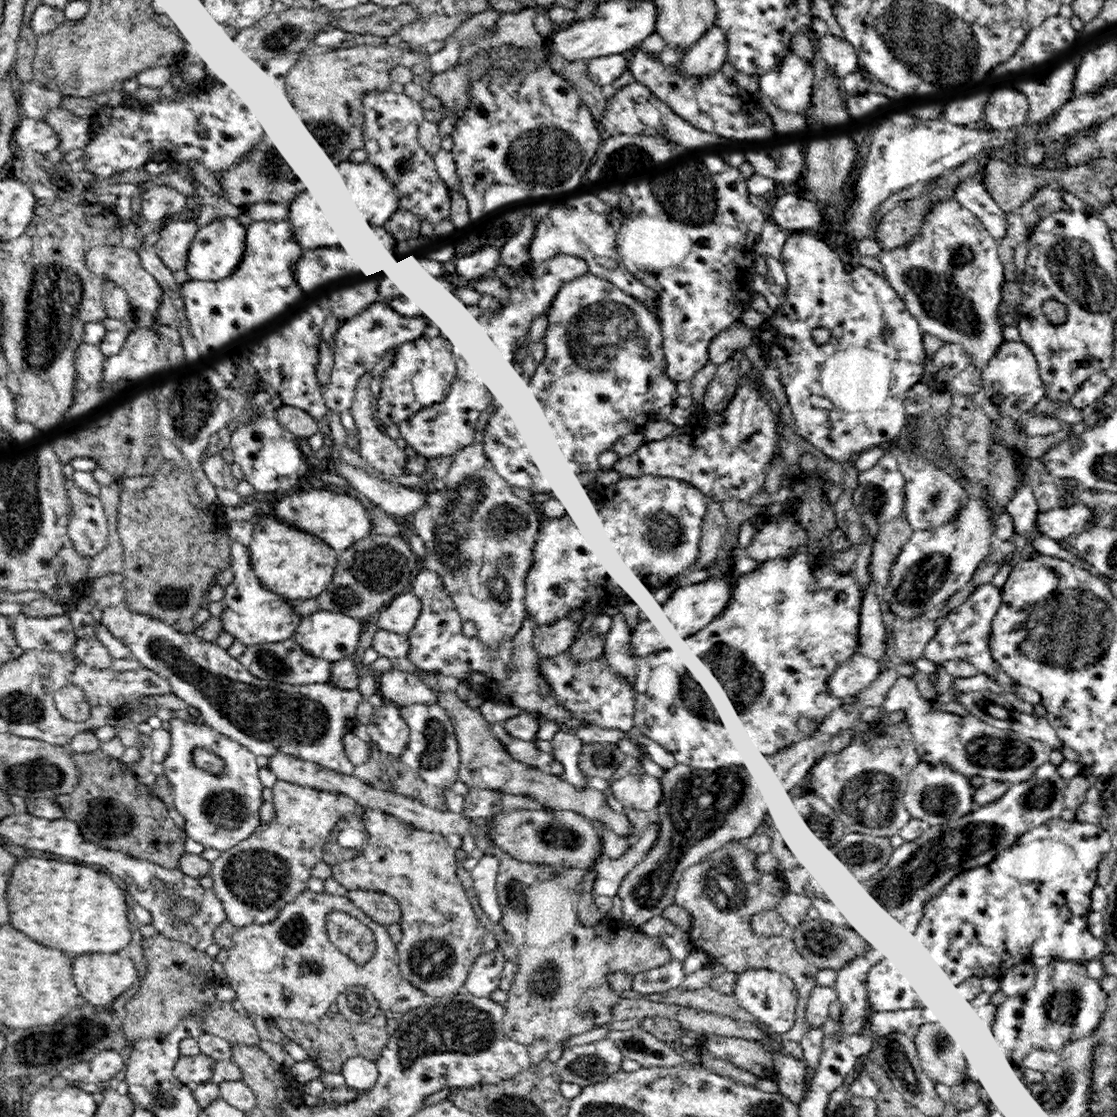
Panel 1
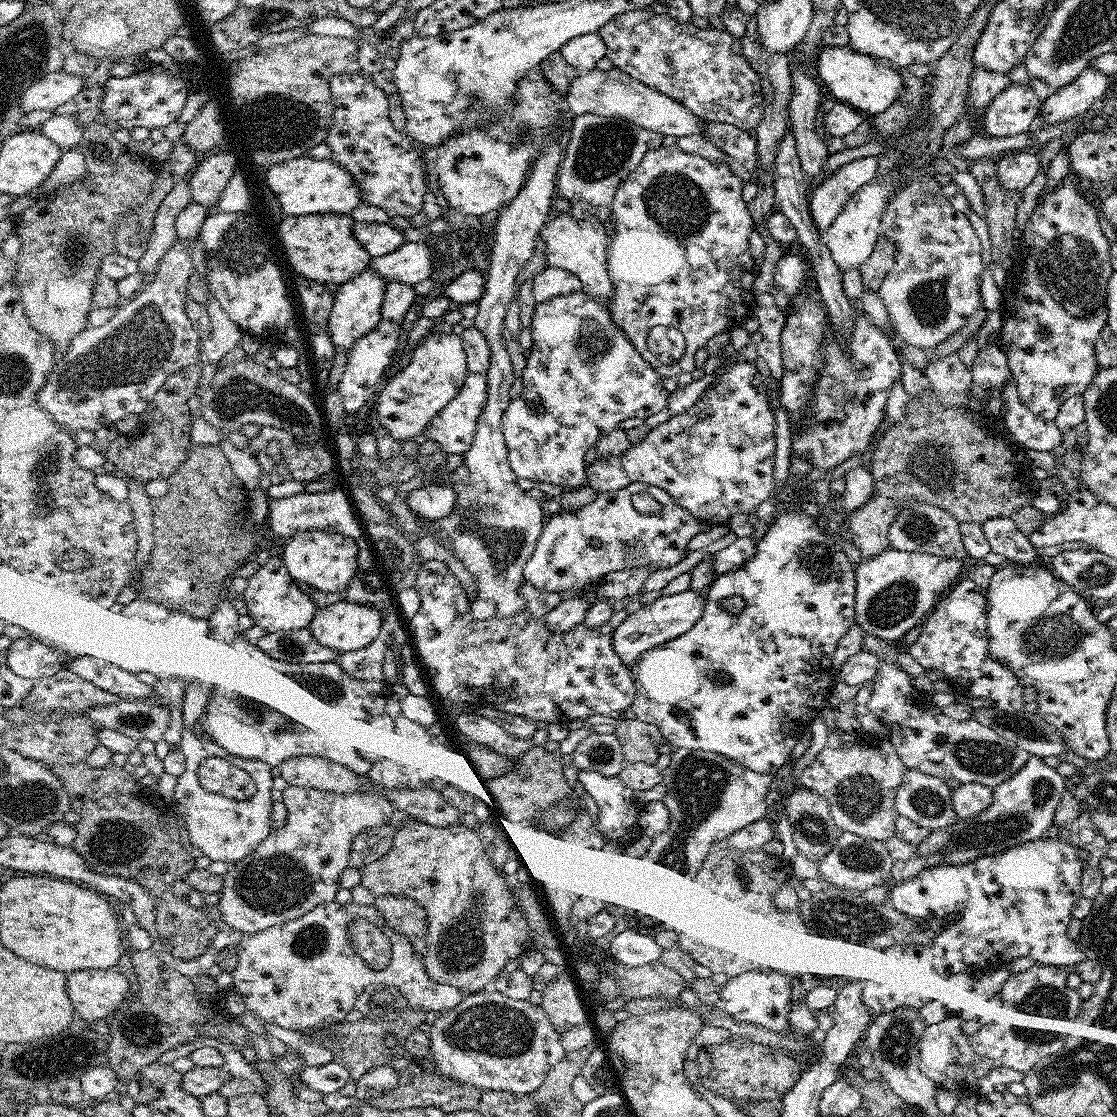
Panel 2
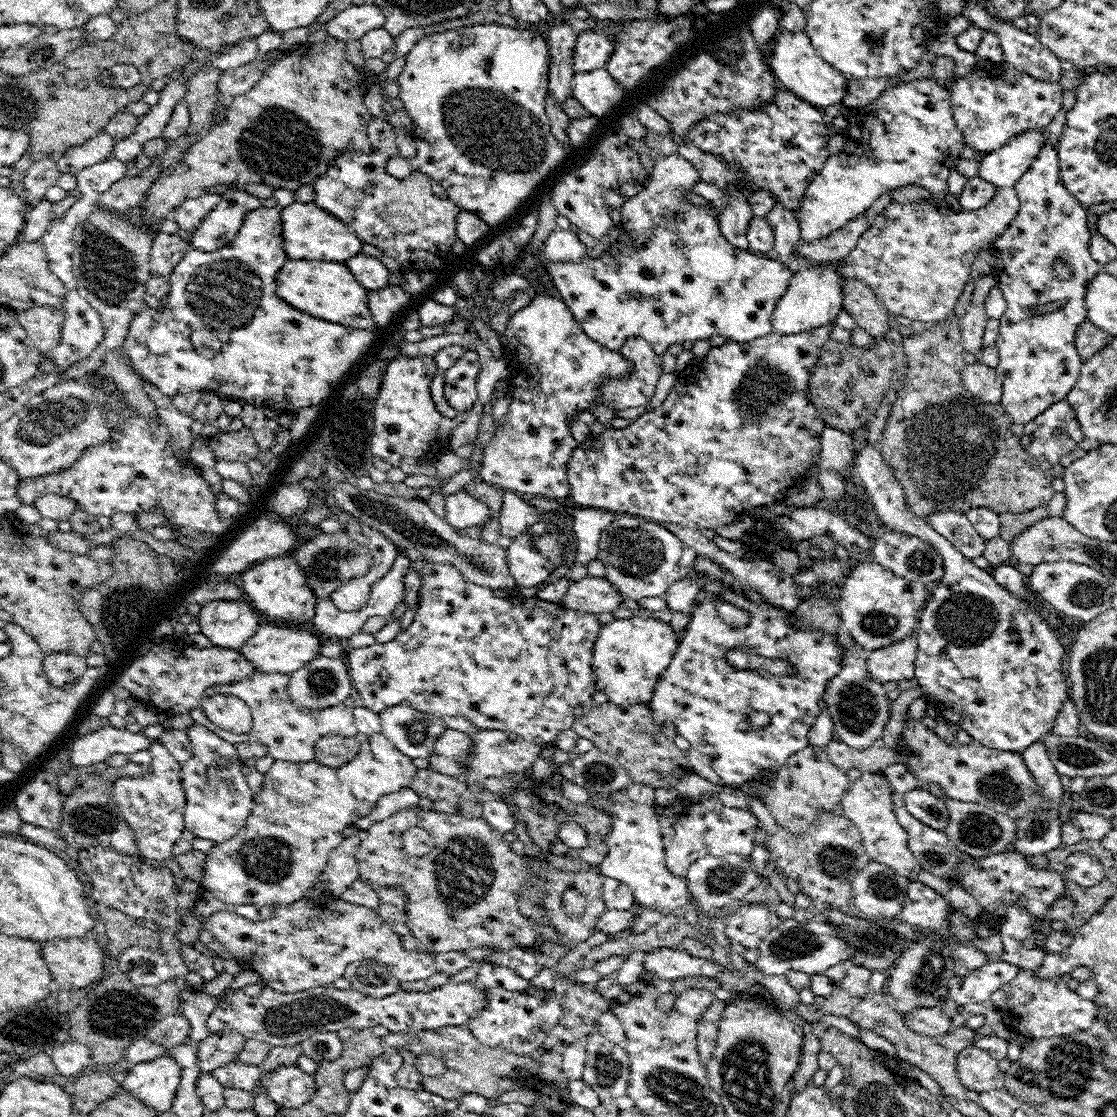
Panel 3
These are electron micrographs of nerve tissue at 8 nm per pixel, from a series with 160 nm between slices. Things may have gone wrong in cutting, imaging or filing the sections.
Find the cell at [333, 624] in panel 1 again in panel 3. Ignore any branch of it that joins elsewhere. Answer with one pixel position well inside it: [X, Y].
[277, 648]

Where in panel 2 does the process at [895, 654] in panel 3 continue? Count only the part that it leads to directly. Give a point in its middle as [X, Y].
[861, 669]

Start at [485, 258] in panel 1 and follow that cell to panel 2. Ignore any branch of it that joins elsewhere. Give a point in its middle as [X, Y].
[468, 289]

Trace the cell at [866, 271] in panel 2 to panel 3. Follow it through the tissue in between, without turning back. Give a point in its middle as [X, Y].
[868, 310]

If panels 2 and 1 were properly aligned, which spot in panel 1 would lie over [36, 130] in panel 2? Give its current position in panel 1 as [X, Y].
[4, 184]

